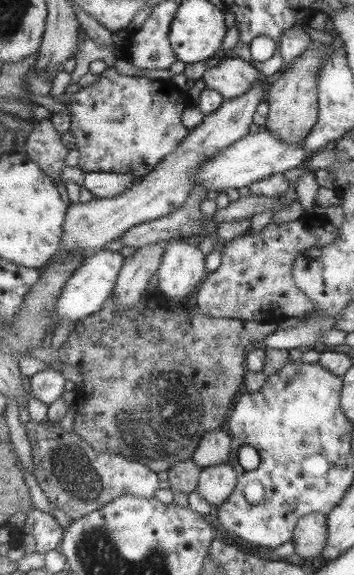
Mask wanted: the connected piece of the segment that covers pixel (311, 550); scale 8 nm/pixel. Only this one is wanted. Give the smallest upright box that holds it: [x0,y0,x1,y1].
[293,513,329,557]

